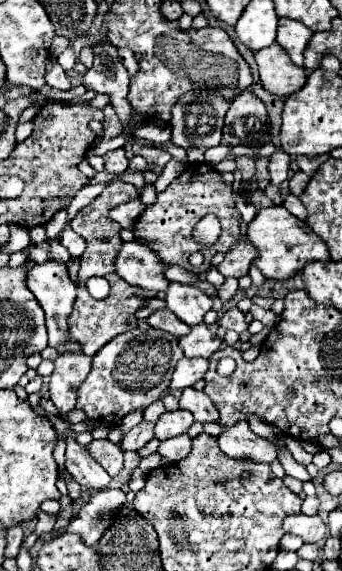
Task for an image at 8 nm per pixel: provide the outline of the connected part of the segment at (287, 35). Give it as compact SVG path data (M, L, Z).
M280 18L278 20L278 36L276 42L286 50L290 60L304 68L304 48L312 36L312 30L304 26L300 20L290 20L290 18Z

